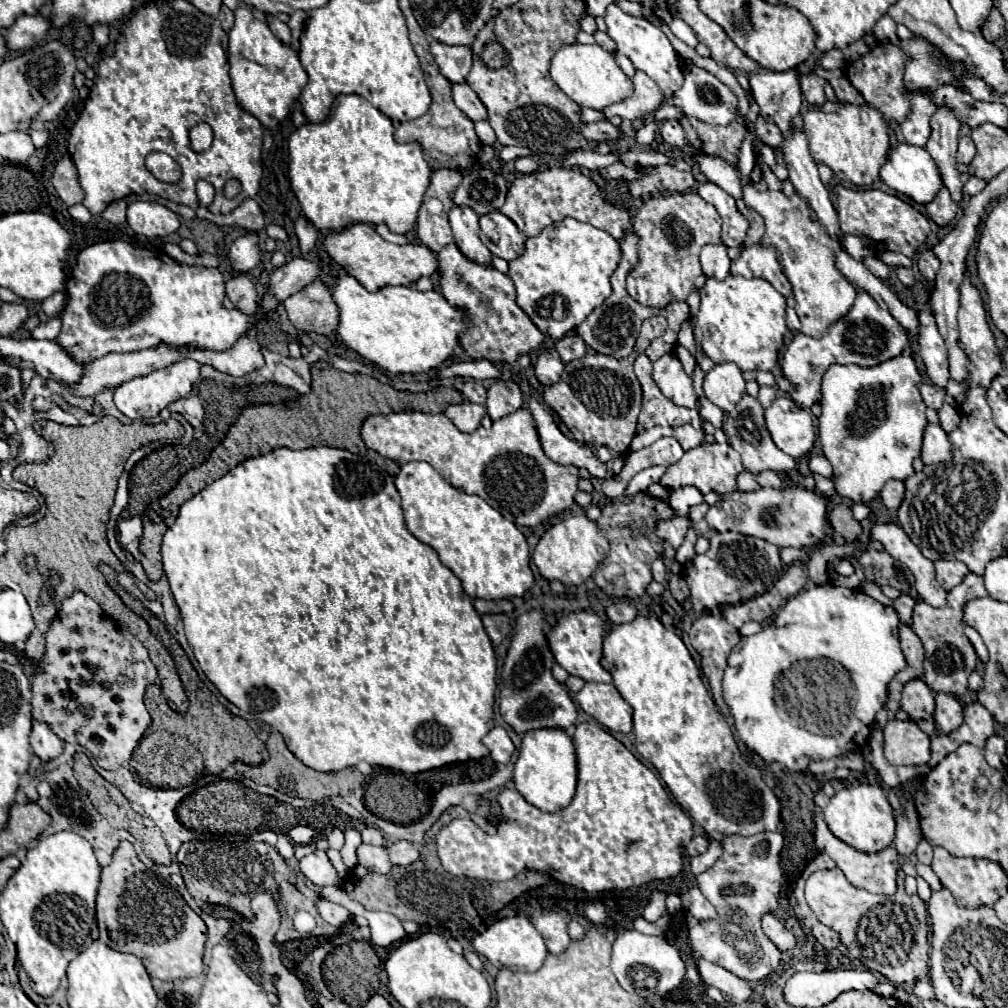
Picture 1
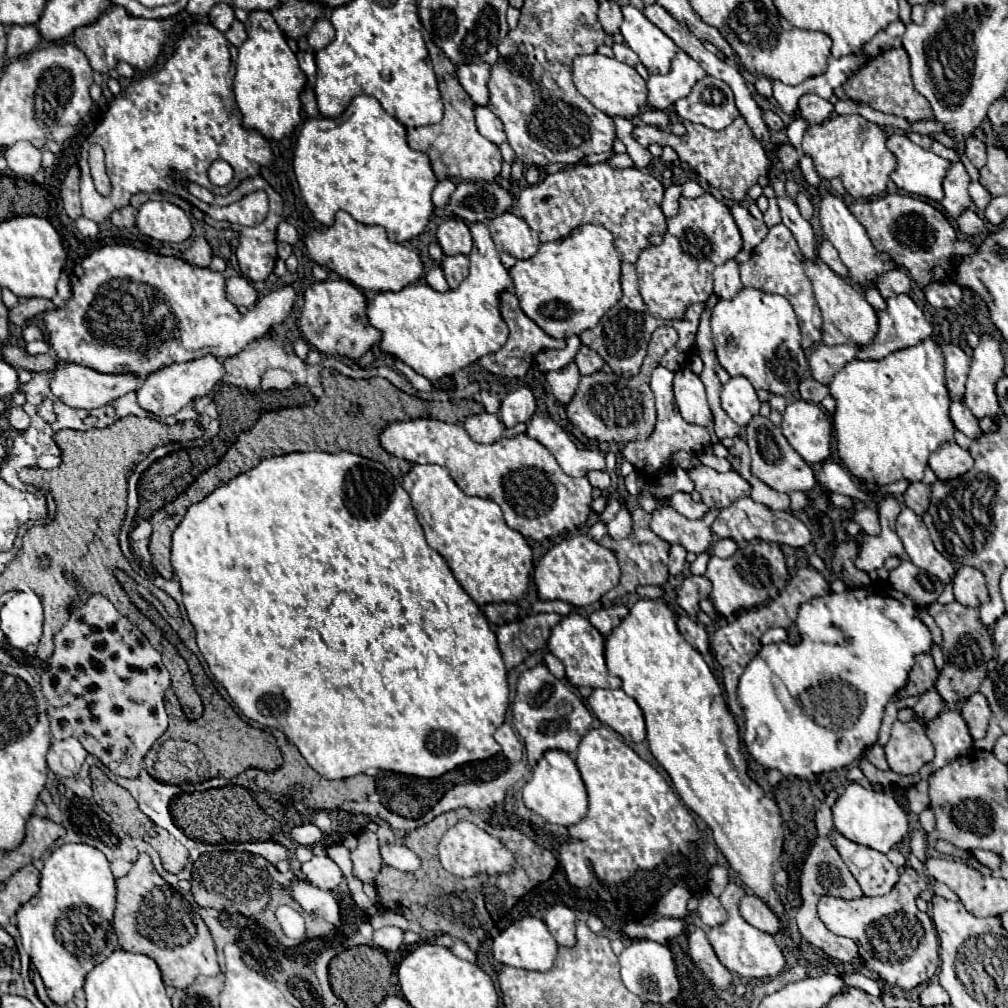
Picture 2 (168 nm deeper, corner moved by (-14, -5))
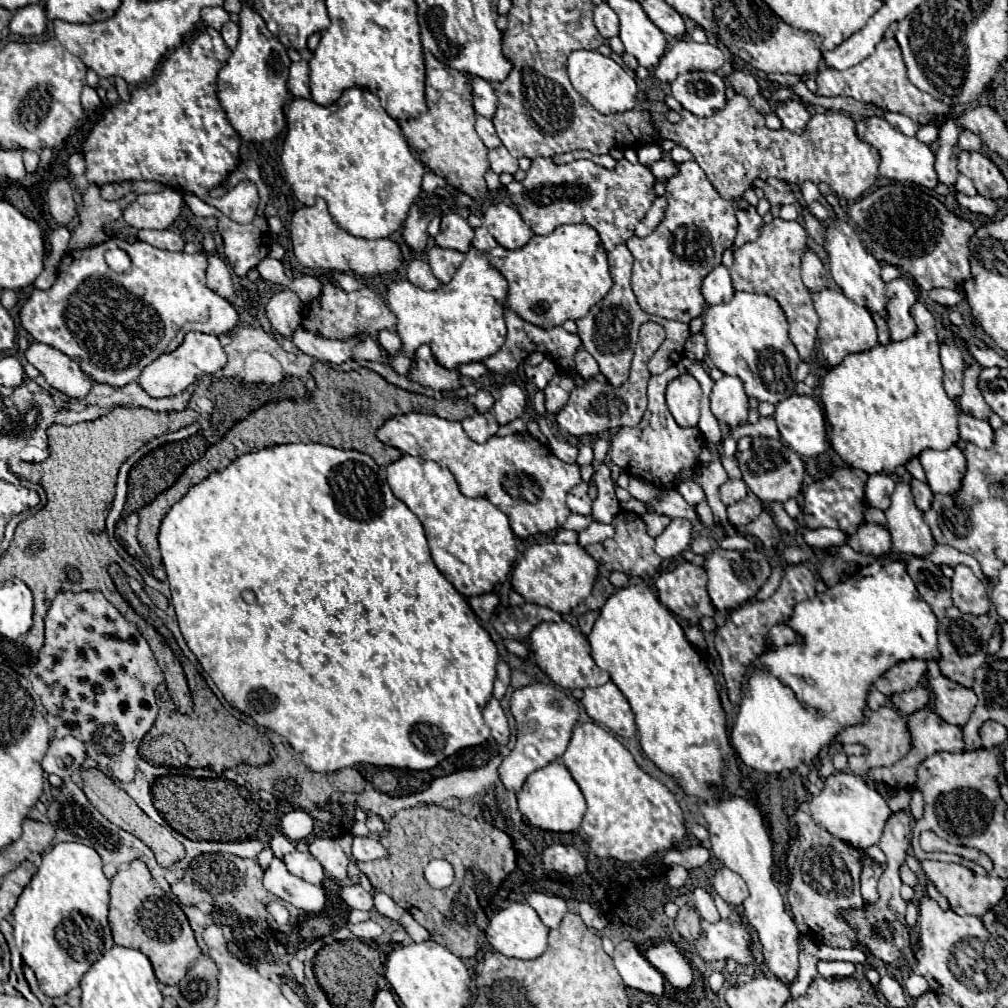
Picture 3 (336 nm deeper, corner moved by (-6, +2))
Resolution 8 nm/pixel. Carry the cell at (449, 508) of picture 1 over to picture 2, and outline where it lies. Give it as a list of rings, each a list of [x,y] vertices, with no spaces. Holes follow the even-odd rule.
[[[414,464],[412,470],[404,476],[402,486],[412,498],[412,504],[414,504],[418,522],[422,524],[428,546],[442,554],[442,558],[448,562],[450,570],[454,572],[462,588],[470,594],[470,598],[478,606],[484,606],[490,602],[516,602],[528,594],[530,576],[534,570],[532,548],[528,546],[526,538],[518,530],[506,524],[502,510],[494,500],[466,496],[450,478],[448,470],[438,464],[424,464],[424,466]]]

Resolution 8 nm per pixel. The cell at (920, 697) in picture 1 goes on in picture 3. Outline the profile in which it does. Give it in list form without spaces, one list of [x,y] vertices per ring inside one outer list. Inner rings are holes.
[[[920,685],[916,689],[910,689],[910,691],[904,691],[904,693],[894,693],[890,697],[890,701],[894,703],[894,707],[898,711],[906,713],[906,715],[910,715],[910,713],[914,713],[918,709],[924,709],[926,703],[928,703],[928,699],[930,699],[928,689],[924,689]]]

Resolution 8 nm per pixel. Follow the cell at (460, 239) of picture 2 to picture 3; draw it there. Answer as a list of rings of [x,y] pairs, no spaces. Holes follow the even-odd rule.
[[[446,215],[446,217],[442,217],[440,231],[438,231],[438,235],[434,239],[436,239],[436,245],[440,245],[440,247],[456,249],[456,251],[466,253],[470,249],[470,245],[472,245],[474,229],[466,223],[464,217]]]

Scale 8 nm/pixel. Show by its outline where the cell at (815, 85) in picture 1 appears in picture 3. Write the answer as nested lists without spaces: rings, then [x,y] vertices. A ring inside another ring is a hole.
[[[786,101],[776,109],[776,115],[782,121],[782,127],[792,133],[802,133],[806,129],[806,123],[810,119],[808,109],[798,101]]]

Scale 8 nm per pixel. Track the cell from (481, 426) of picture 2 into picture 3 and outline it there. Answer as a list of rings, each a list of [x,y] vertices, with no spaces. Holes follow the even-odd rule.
[[[488,411],[488,413],[476,413],[476,415],[468,417],[468,419],[464,419],[464,421],[462,421],[462,427],[464,427],[466,435],[468,435],[472,441],[476,441],[476,443],[486,443],[492,435],[496,435],[496,431],[498,431],[500,425],[496,423],[494,413]]]

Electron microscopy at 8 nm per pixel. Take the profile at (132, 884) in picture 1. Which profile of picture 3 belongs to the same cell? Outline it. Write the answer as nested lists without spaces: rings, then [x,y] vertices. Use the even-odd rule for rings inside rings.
[[[132,861],[112,877],[108,919],[114,943],[142,951],[150,959],[156,979],[164,985],[178,985],[188,965],[202,955],[186,915],[162,893],[142,861]]]

